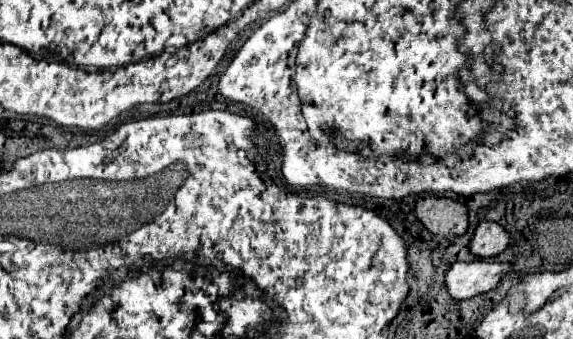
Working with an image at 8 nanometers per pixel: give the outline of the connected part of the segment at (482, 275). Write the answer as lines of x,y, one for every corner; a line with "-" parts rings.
489,260
455,262
445,276
445,284
451,298
467,300
493,290
509,272
513,272
513,264

